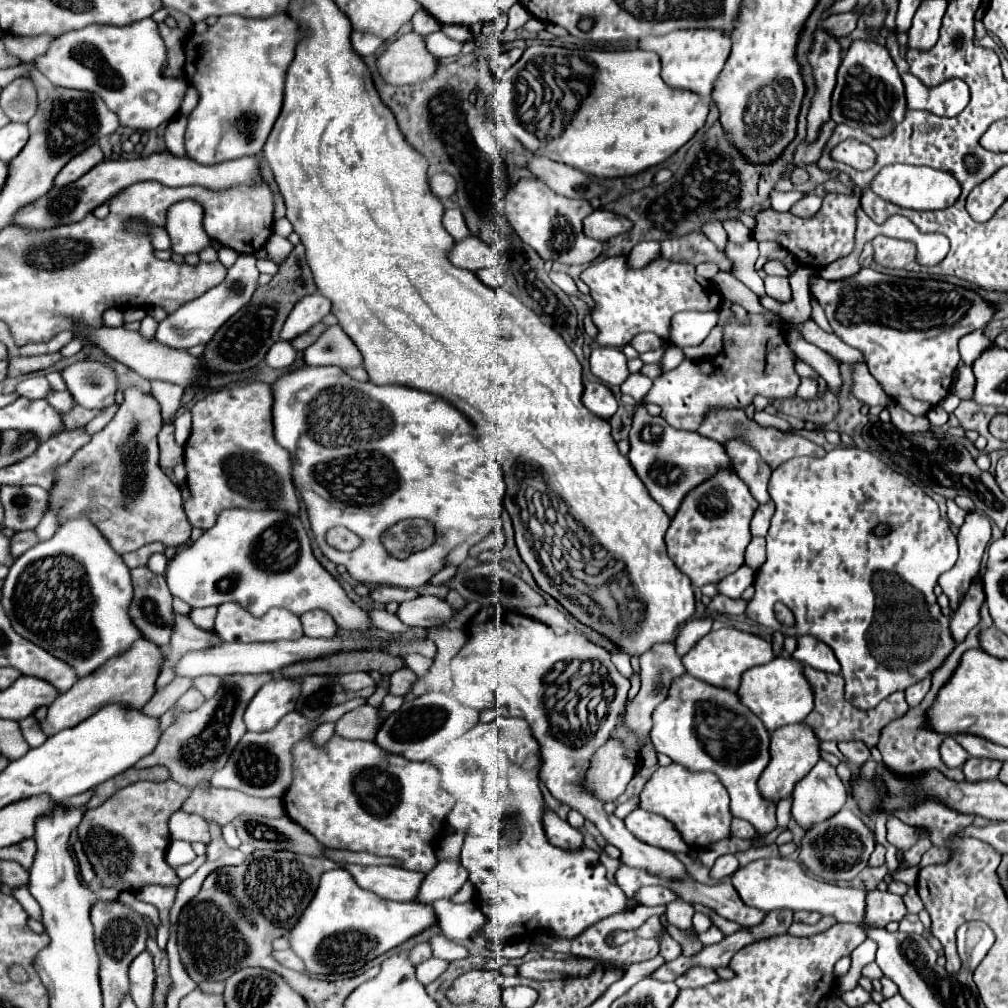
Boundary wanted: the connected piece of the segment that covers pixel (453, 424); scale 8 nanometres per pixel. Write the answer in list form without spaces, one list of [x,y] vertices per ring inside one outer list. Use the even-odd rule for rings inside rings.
[[[303,365],[281,375],[273,383],[273,427],[277,443],[291,451],[293,483],[307,505],[317,545],[327,559],[345,565],[349,575],[359,583],[421,587],[443,569],[445,555],[451,549],[469,535],[477,535],[479,543],[493,532],[496,524],[502,524],[505,481],[496,458],[497,447],[491,439],[479,441],[479,433],[475,433],[473,425],[441,397],[399,385],[379,387],[371,381],[361,383],[351,379],[341,367]],[[409,517],[433,521],[441,537],[421,553],[413,553],[407,559],[395,559],[387,555],[379,537],[387,527]],[[337,525],[357,533],[363,543],[349,553],[327,545],[325,535]]]

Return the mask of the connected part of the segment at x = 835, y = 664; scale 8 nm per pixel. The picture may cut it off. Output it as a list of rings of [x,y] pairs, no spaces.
[[[801,637],[799,645],[793,653],[793,659],[801,661],[803,665],[809,665],[813,669],[825,671],[825,673],[839,673],[841,665],[833,655],[833,649],[829,645],[825,645],[823,641],[815,639],[815,637]]]

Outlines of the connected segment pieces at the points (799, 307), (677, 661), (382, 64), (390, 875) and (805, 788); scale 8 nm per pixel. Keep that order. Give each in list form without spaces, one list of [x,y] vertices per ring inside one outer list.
[[[800,265],[797,270],[789,277],[792,288],[791,301],[781,303],[771,297],[761,297],[761,303],[775,311],[783,321],[787,323],[803,323],[811,319],[811,299],[809,299],[809,278],[815,273],[816,269]]]
[[[665,641],[665,643],[653,645],[647,653],[643,653],[639,657],[639,661],[641,661],[641,689],[639,689],[637,697],[633,699],[633,703],[627,707],[627,719],[625,719],[627,723],[625,725],[631,731],[635,731],[635,735],[641,739],[641,747],[643,747],[645,745],[645,737],[647,737],[647,733],[653,727],[653,721],[651,721],[653,709],[665,699],[671,679],[683,675],[685,669],[681,665],[681,657],[677,657],[675,651],[673,651],[673,641]]]
[[[407,33],[377,57],[377,69],[389,85],[409,85],[429,79],[437,69],[437,59],[427,53],[421,35]]]
[[[345,865],[353,875],[355,883],[375,895],[391,901],[413,901],[417,889],[423,881],[423,873],[407,871],[401,867],[363,867],[363,865]]]
[[[819,759],[817,765],[795,785],[791,814],[807,829],[811,823],[825,821],[835,815],[847,801],[847,789],[837,775],[837,769]]]

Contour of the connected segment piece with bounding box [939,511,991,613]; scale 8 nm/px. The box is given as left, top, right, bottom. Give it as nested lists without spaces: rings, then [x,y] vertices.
[[[977,511],[967,513],[965,523],[959,529],[957,543],[959,559],[955,567],[951,567],[939,577],[939,585],[949,597],[949,607],[953,613],[955,609],[959,609],[963,595],[967,593],[981,569],[985,547],[991,543],[991,521]]]

